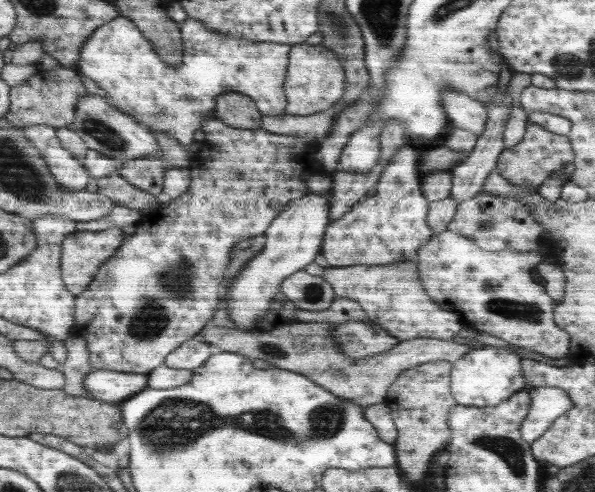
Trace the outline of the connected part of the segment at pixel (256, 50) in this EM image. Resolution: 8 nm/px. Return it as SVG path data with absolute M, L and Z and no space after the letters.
M118 16L101 28L95 29L94 34L91 34L86 40L86 45L82 47L82 53L79 54L79 60L73 68L77 74L81 73L93 79L101 89L105 89L102 95L115 108L131 115L137 123L145 125L151 134L159 131L159 133L167 133L167 137L175 137L187 151L191 150L195 131L201 128L207 117L214 116L215 97L221 94L243 93L251 97L263 116L284 114L287 98L283 92L283 83L287 76L291 45L257 42L247 38L233 38L221 32L211 32L205 30L203 22L189 17L185 18L180 34L184 45L183 60L179 66L169 66L154 52L150 42L130 19Z

